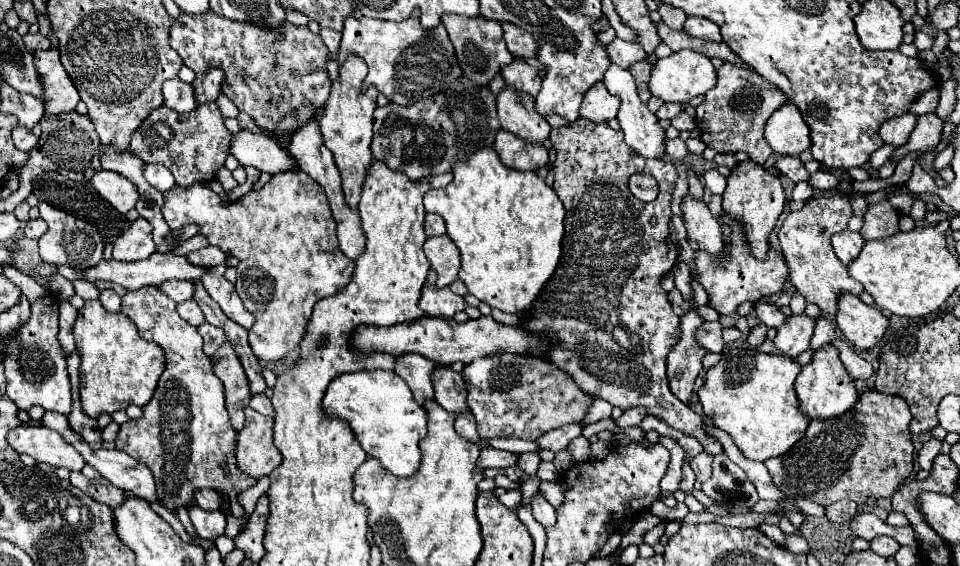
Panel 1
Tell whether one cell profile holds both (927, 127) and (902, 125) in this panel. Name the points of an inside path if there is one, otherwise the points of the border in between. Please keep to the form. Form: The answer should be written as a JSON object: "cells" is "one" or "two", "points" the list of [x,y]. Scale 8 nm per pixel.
{"cells":"two","points":[[896,148],[905,146],[908,143],[910,134],[914,131],[914,128],[916,128],[918,115]]}

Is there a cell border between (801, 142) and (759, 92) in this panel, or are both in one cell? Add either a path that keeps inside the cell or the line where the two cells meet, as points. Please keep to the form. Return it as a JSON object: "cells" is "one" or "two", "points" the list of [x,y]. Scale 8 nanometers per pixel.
{"cells":"two","points":[[773,152],[764,138],[766,122],[787,101]]}

